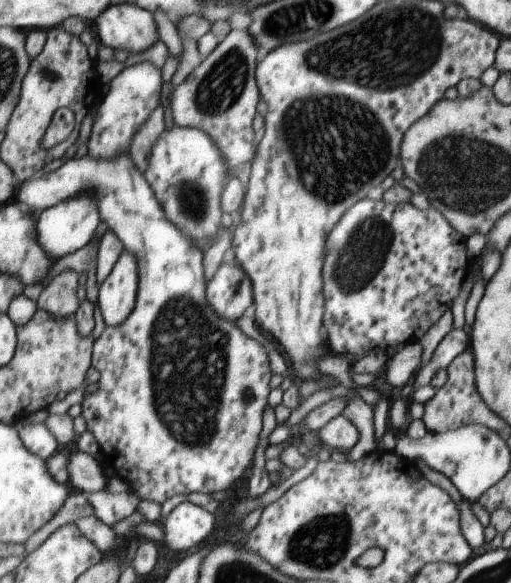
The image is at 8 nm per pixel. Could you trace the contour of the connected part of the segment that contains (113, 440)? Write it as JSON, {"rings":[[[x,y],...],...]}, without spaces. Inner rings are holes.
{"rings":[[[88,155],[80,159],[68,158],[59,168],[48,173],[44,173],[40,178],[33,181],[24,182],[18,186],[16,201],[22,201],[30,205],[34,211],[42,213],[44,209],[56,205],[58,201],[72,199],[80,193],[92,193],[94,199],[98,199],[98,209],[102,211],[104,223],[114,231],[114,235],[120,239],[124,249],[138,259],[138,293],[136,295],[136,306],[125,321],[116,327],[104,325],[98,338],[94,341],[93,366],[99,373],[96,383],[82,395],[80,403],[80,415],[85,421],[85,429],[90,432],[95,439],[102,459],[108,462],[110,469],[114,471],[115,479],[122,479],[128,483],[129,490],[138,495],[138,499],[152,501],[161,504],[172,495],[188,495],[189,493],[216,493],[224,487],[230,487],[236,479],[240,479],[242,471],[250,465],[252,453],[254,453],[254,443],[258,439],[260,431],[260,415],[266,407],[266,395],[268,395],[268,379],[270,379],[270,367],[268,367],[268,351],[262,347],[258,341],[246,337],[238,327],[232,323],[220,319],[204,301],[204,291],[206,291],[206,281],[202,281],[202,253],[196,247],[194,241],[190,241],[174,223],[170,223],[162,211],[162,207],[156,203],[152,188],[149,182],[133,164],[130,155],[118,155],[112,161],[104,159],[94,159]]]}

